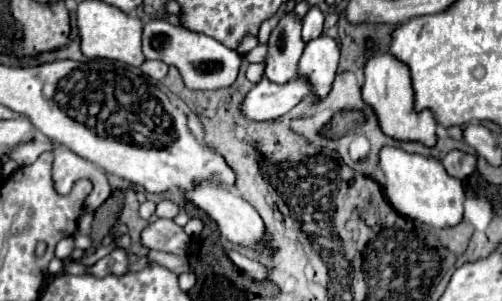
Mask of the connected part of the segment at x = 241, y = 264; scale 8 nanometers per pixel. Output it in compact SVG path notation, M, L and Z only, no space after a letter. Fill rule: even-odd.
M226 251L226 255L240 270L255 280L262 281L270 273L270 269L264 269L264 265L248 259L237 251Z

